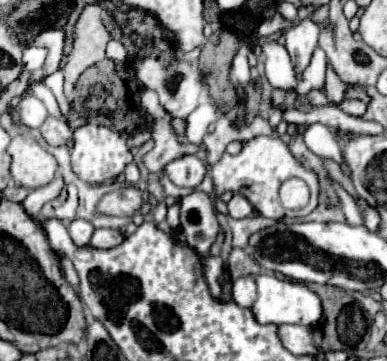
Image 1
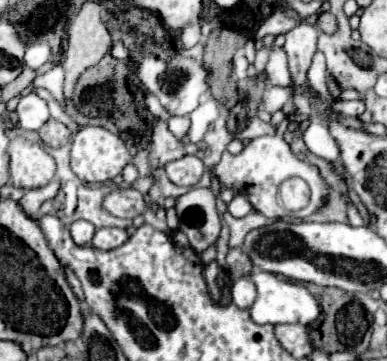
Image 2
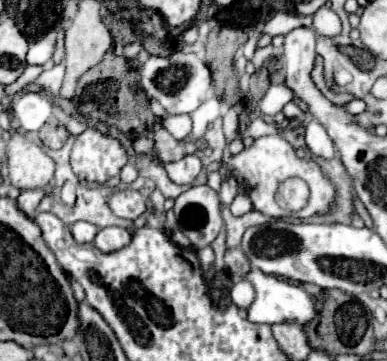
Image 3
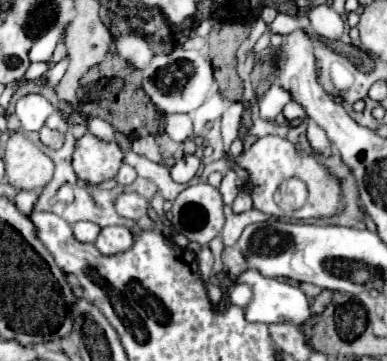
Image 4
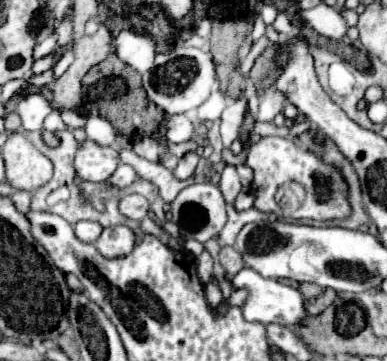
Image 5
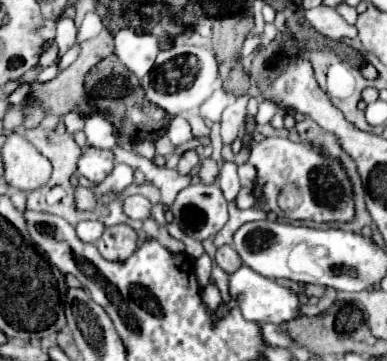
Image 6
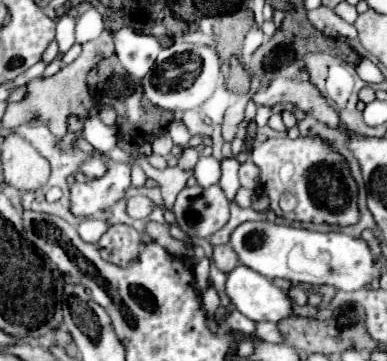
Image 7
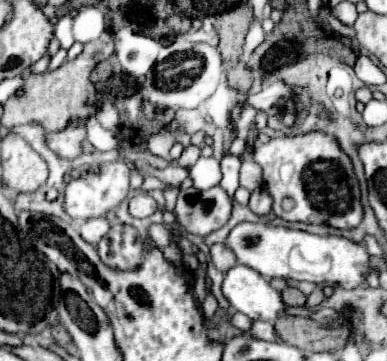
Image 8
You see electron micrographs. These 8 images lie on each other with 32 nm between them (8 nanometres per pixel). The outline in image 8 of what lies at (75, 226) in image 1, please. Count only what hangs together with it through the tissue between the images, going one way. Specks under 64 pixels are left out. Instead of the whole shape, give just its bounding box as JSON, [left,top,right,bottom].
[80,218,110,244]

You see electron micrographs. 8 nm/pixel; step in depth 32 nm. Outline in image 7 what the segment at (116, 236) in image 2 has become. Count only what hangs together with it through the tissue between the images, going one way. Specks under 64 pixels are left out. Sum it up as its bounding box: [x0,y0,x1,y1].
[98,224,142,266]

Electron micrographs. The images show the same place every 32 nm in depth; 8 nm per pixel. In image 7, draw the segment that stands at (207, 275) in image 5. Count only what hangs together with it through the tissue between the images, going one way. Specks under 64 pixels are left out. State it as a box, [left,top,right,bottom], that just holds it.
[194,258,210,296]

